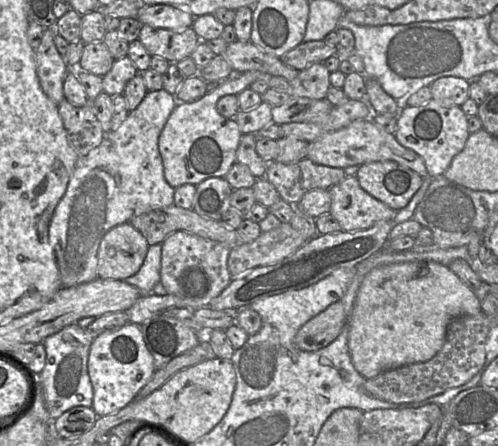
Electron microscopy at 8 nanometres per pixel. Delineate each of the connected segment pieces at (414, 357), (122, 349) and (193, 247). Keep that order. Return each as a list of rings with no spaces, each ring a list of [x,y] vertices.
[[[413,261],[376,267],[364,277],[347,321],[352,363],[359,374],[371,379],[386,370],[426,362],[442,349],[452,320],[481,312],[475,293],[448,266],[434,261]]]
[[[128,323],[117,331],[103,333],[92,341],[88,375],[93,387],[92,409],[98,417],[115,413],[130,404],[156,371],[154,358],[146,347],[140,326]]]
[[[176,231],[167,236],[161,246],[160,282],[167,294],[177,296],[183,301],[183,308],[196,311],[208,307],[232,280],[228,269],[231,248],[226,244],[188,232]]]

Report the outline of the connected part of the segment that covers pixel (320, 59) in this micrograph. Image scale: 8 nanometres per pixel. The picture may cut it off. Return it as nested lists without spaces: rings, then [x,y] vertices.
[[[313,40],[302,41],[279,58],[285,65],[300,71],[313,63],[323,63],[336,54],[337,47],[328,45],[324,40]]]

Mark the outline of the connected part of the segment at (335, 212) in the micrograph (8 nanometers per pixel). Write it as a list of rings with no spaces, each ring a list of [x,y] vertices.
[[[346,176],[329,192],[330,214],[343,231],[366,230],[381,221],[392,220],[397,212],[368,194],[356,176]]]

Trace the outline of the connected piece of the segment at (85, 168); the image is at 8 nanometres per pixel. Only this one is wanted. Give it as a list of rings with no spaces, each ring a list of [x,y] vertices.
[[[164,89],[148,91],[117,130],[104,132],[100,145],[77,161],[49,225],[49,243],[58,264],[62,287],[73,287],[98,278],[98,249],[110,229],[129,223],[143,213],[174,205],[175,188],[164,177],[158,140],[178,103],[175,95]]]

